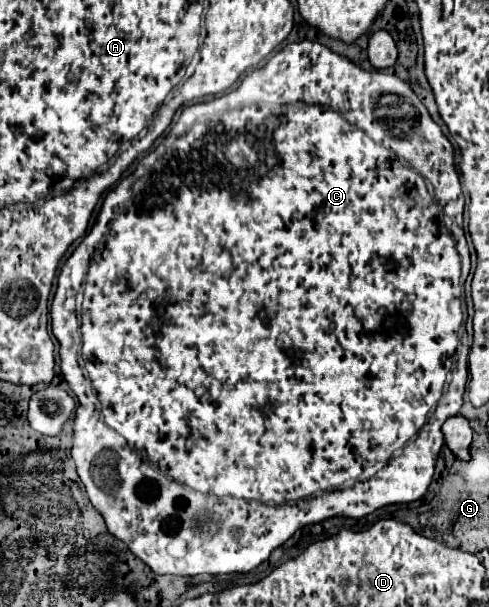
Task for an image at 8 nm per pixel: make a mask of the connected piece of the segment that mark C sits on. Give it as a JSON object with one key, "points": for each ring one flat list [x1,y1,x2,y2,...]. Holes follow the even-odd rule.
{"points":[[301,41,301,43,287,45,277,55,273,55,263,67,247,73,237,89,233,89,233,91,209,101,209,103,195,103,195,105,185,107,179,121,171,127,169,135,165,135,161,139,161,143,139,161,133,175,129,175,127,179,121,179,121,183,117,183,117,187,107,193,91,233,87,237,83,237,79,247,63,263,59,279,57,279,57,291,55,291,55,297,53,297,53,303,51,303,51,331,59,341,59,357,61,357,59,367,61,367,65,383,69,385,69,389,79,399,79,407,77,407,77,413,75,413,75,419,73,419,73,449,71,449,71,455,73,455,73,459,77,463,77,473,79,473,83,485,85,485,85,491,87,491,93,507,103,515,109,533,115,535,117,539,121,539,123,543,127,543,127,547,159,575,247,573,247,571,255,569,259,563,263,563,271,555,271,551,277,549,279,545,283,545,299,527,319,523,319,521,323,521,327,517,335,517,335,515,359,519,359,517,365,517,365,515,369,515,375,509,385,507,385,505,411,503,411,501,421,499,427,493,427,487,429,487,433,471,435,471,437,455,439,455,439,451,443,447,441,425,445,423,445,419,459,413,459,409,463,405,465,383,468,382,469,376,468,353,471,345,467,342,469,337,467,337,467,331,465,331,465,319,467,317,463,315,463,309,461,309,461,299,463,299,463,291,465,291,463,283,471,267,470,253,463,228,463,215,459,215,459,211,464,213,464,207,465,198,461,193,459,175,457,175,455,163,453,163,453,145,441,133,441,127,429,117,427,107,419,101,419,97,413,93,413,89,403,79,399,79,397,75,391,75,391,73,385,73,385,71,369,73,369,71,357,67,355,63,351,63,347,57,333,53,331,49,327,49,321,43],[445,215,455,215,455,223,451,227,453,235,445,233,445,219,449,219],[83,281,85,281,85,297,83,297,83,305,81,305,80,331,75,297,77,297,77,291,81,289],[80,350,91,383,87,383,87,377,85,377,83,369,79,367],[449,371,451,371,451,383,449,383,447,391,443,393,445,375],[139,397,149,397,149,411,143,405,139,407]]}

